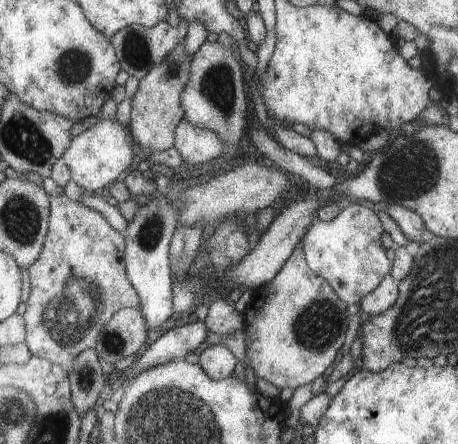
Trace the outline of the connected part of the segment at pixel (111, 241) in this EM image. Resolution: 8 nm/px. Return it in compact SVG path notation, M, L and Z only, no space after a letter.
M64 195L50 199L49 233L46 234L42 253L37 261L25 269L27 294L24 300L26 309L22 314L25 321L24 342L33 356L67 369L82 351L94 349L99 331L114 314L124 307L141 309L142 301L126 274L126 236L115 231L101 213L83 207L78 200L71 201Z

